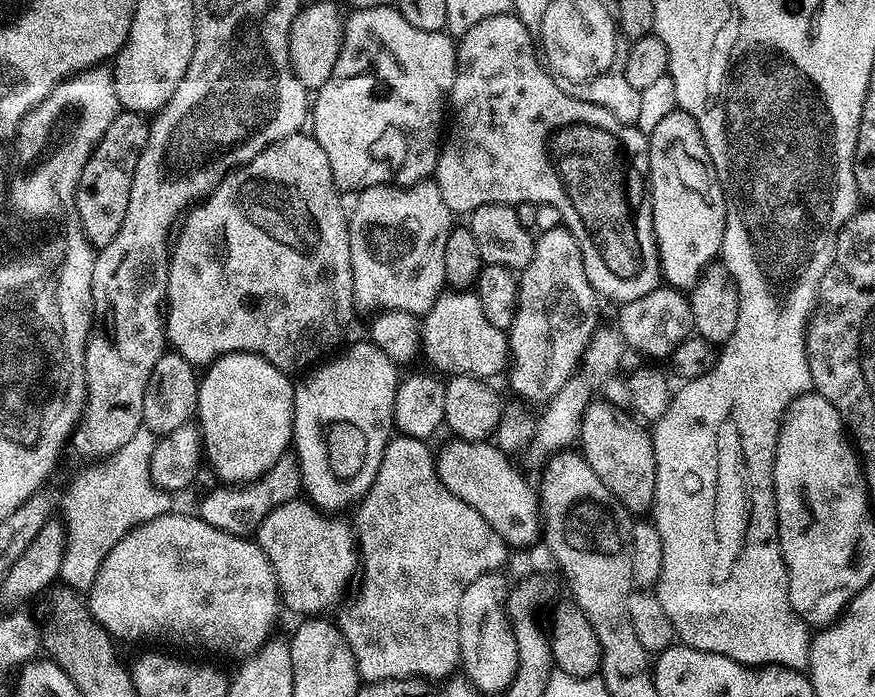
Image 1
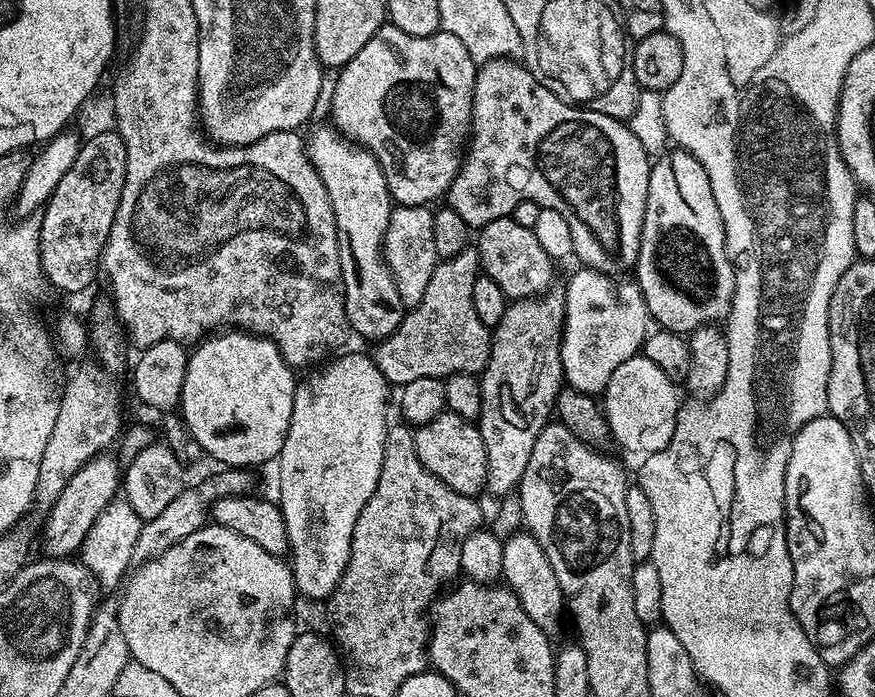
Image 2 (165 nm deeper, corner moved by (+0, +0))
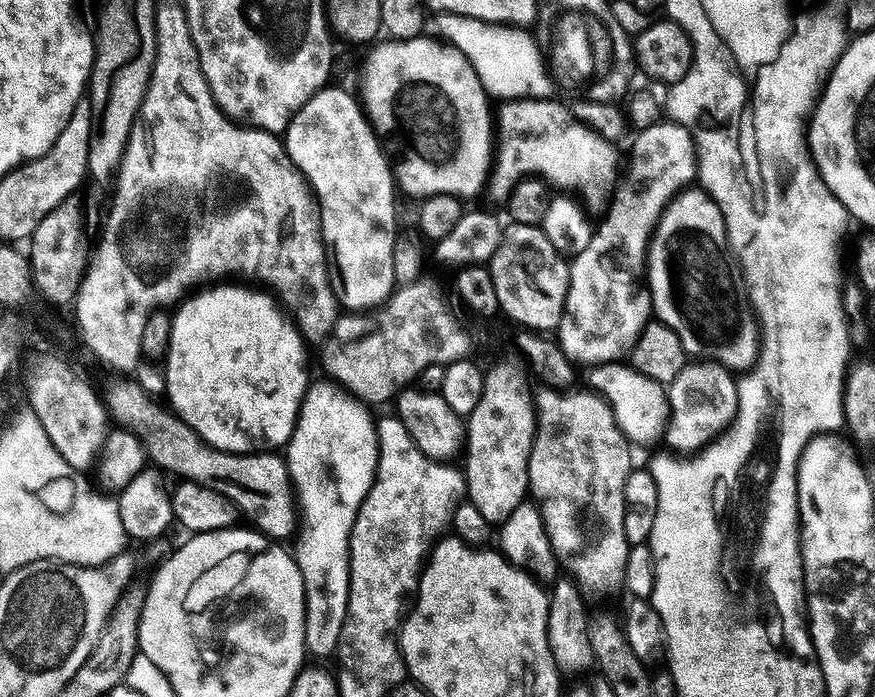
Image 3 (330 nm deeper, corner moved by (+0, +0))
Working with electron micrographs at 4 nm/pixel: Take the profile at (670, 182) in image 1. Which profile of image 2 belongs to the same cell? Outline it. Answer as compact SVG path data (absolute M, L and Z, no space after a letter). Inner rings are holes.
M683 150L665 151L656 161L648 174L648 197L634 279L640 286L640 293L644 295L649 317L655 323L657 320L661 329L691 334L699 328L727 321L732 313L736 269L728 260L728 251L724 245L724 223L718 214L718 206L710 190L710 178L702 162Z

